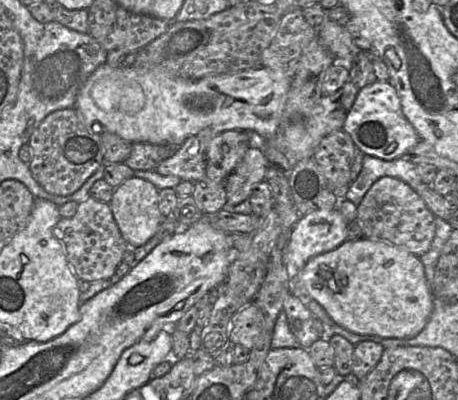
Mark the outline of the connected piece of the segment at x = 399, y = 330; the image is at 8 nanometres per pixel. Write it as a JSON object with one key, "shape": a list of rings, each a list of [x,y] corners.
{"shape":[[[364,238],[346,240],[336,249],[311,258],[296,274],[311,298],[316,300],[338,326],[358,335],[409,339],[427,324],[433,310],[433,294],[419,257],[406,248]]]}

